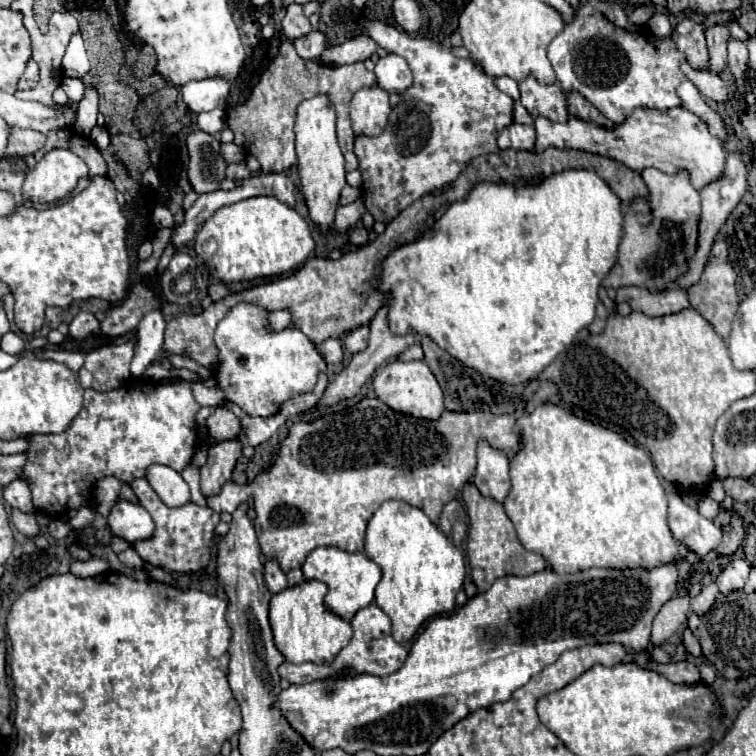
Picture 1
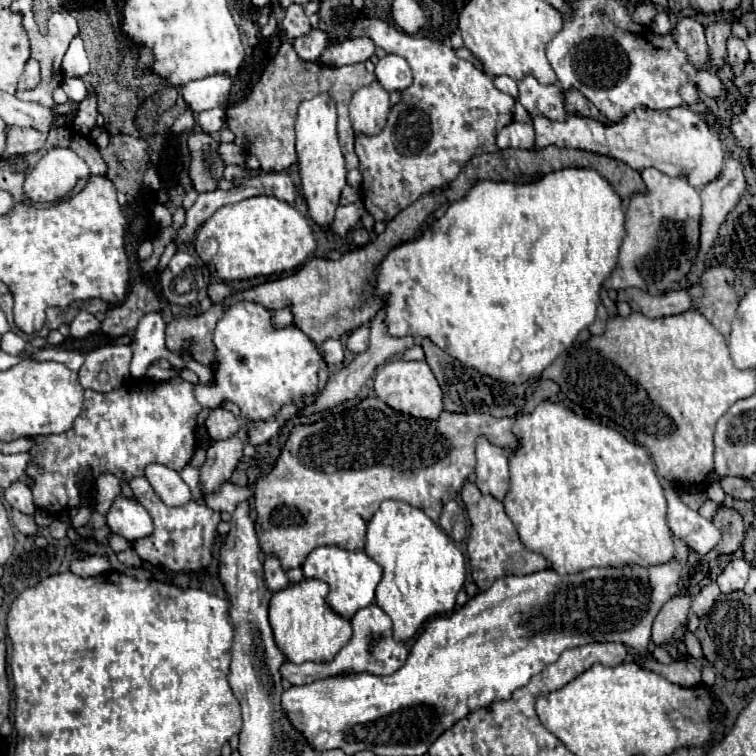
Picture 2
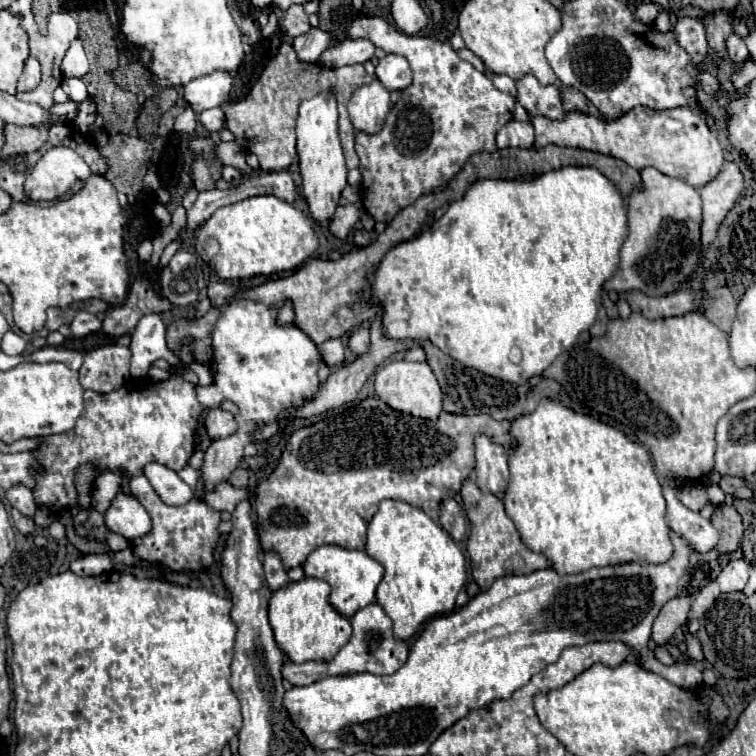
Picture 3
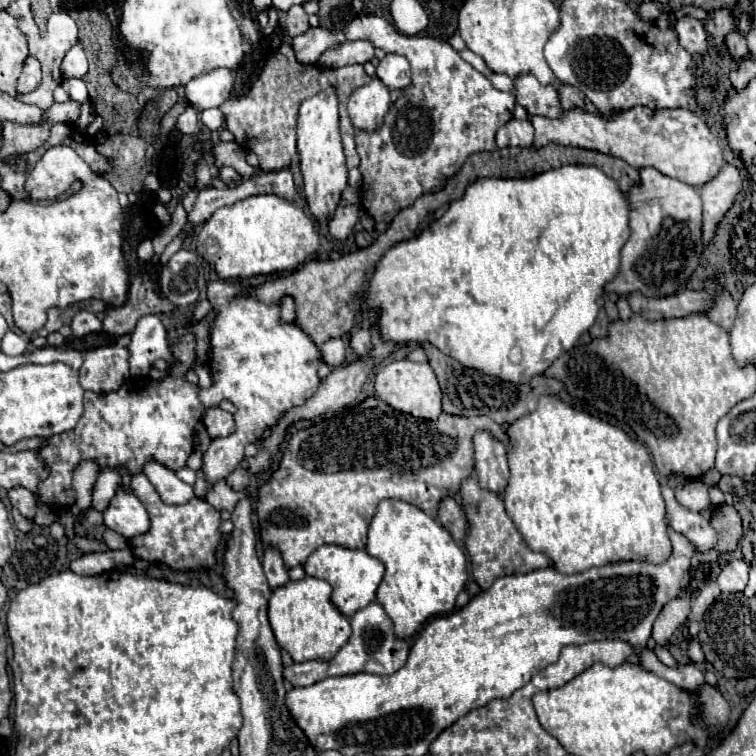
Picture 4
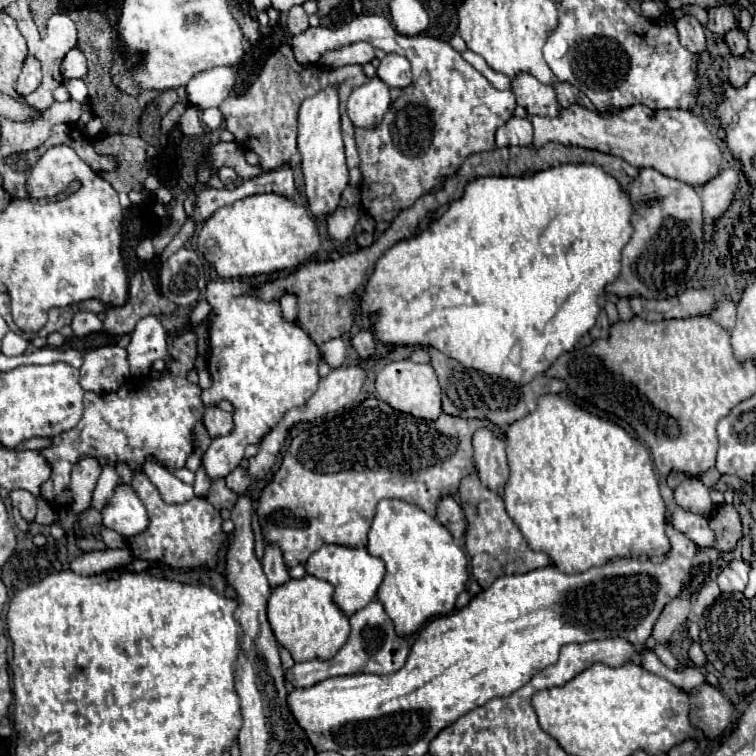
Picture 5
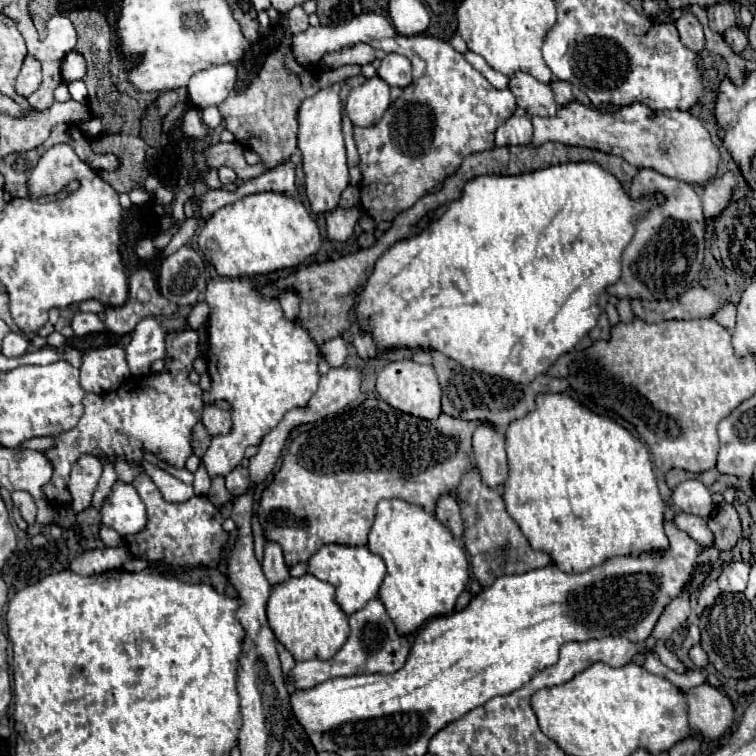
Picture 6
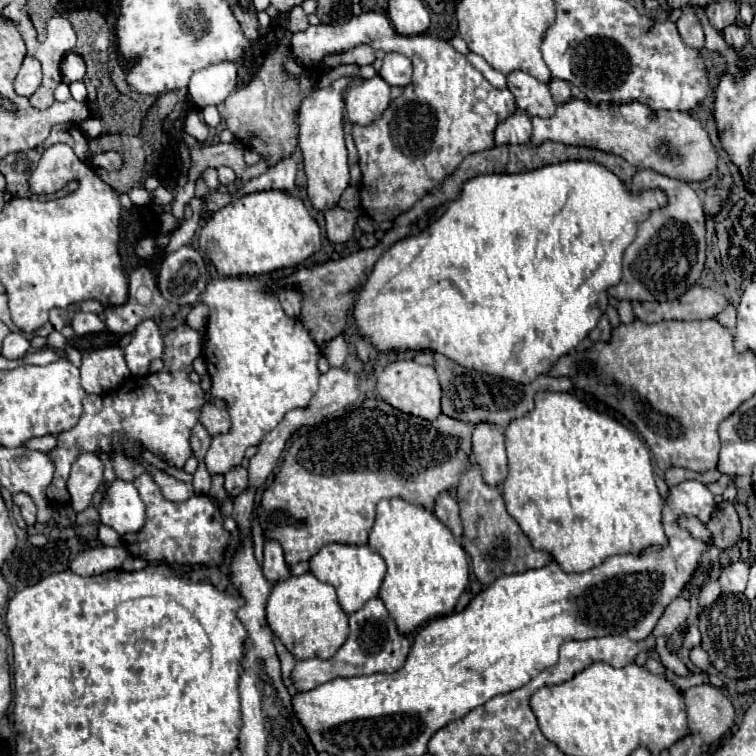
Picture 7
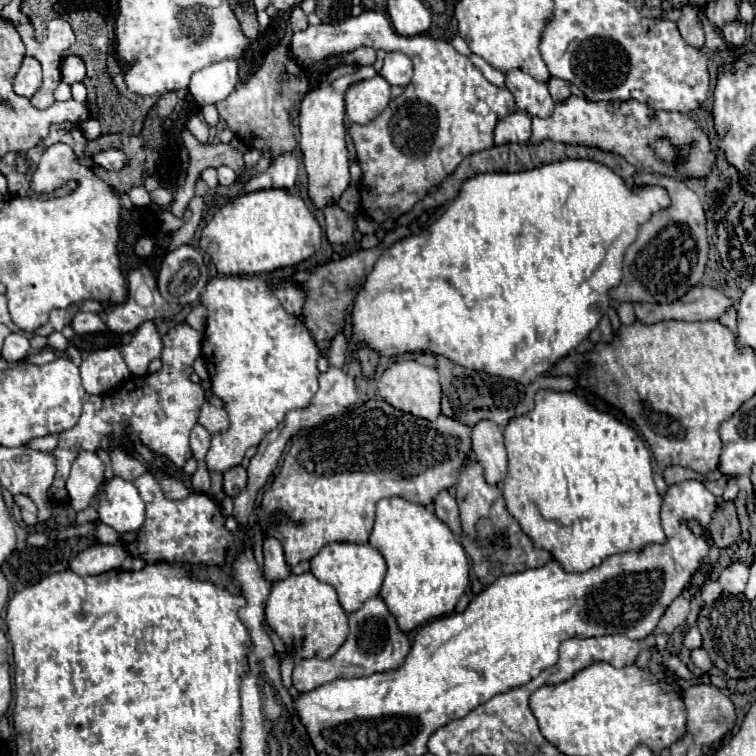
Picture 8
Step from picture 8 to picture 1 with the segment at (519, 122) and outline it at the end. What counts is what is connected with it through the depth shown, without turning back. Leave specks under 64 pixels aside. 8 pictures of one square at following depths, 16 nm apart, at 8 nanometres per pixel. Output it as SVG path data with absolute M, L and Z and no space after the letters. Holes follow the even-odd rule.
M510 124L506 126L500 136L498 136L498 146L500 150L514 148L514 150L534 150L534 128L528 124Z

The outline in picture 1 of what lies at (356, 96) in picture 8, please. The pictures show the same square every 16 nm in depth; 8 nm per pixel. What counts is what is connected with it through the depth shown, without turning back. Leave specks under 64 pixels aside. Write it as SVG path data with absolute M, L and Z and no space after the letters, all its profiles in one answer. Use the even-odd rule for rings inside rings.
M378 84L358 90L350 102L350 120L356 134L378 136L390 114L388 92L384 92Z

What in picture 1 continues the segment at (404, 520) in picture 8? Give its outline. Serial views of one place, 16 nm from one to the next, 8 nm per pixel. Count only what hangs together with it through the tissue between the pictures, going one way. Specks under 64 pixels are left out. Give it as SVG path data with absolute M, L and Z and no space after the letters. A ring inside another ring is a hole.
M386 500L374 512L366 530L366 548L364 554L372 558L382 568L382 580L376 586L376 606L382 608L392 620L392 636L396 642L408 642L418 628L432 616L452 612L458 590L466 578L466 564L462 552L448 540L448 536L420 510L406 502Z

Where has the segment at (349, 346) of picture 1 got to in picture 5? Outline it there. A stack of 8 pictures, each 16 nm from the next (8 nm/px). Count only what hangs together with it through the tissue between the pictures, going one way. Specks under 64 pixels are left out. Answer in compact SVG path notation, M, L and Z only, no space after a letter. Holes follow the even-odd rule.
M360 330L354 338L352 338L352 346L356 348L358 356L362 360L370 360L372 354L374 354L374 340L372 340L372 334L368 330Z

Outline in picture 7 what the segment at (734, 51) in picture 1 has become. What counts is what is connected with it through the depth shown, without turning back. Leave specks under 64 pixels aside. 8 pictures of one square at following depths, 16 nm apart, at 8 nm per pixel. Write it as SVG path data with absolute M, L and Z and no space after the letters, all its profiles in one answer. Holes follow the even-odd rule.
M734 22L734 24L730 24L728 28L724 28L722 32L724 32L724 40L726 40L734 50L744 48L744 44L746 44L746 28L744 28L742 24Z

